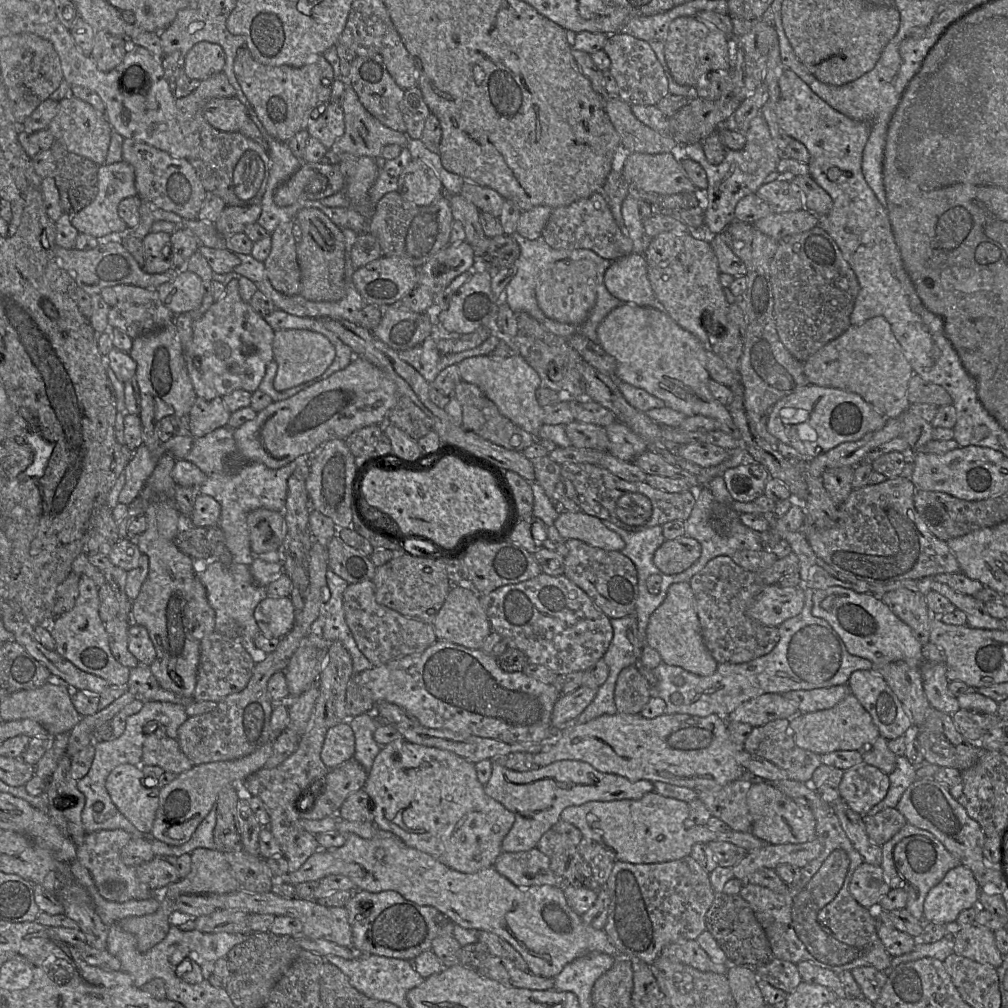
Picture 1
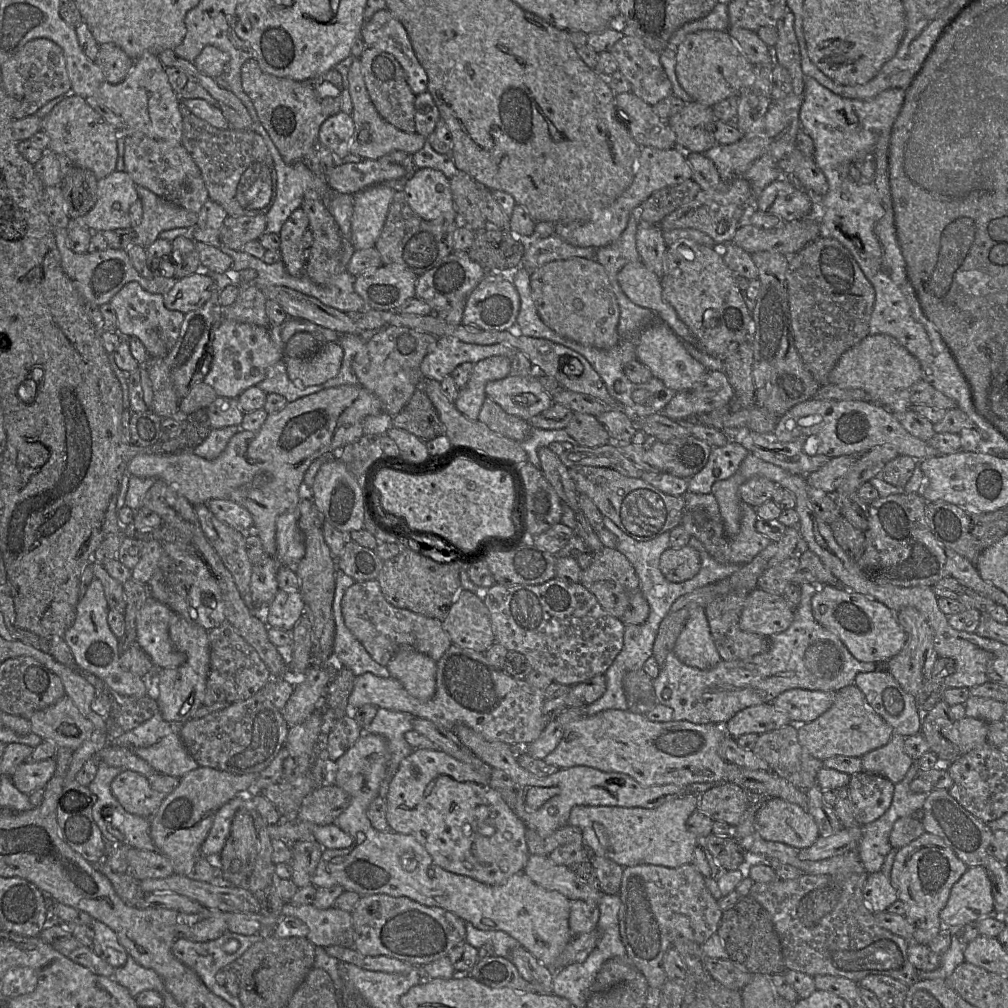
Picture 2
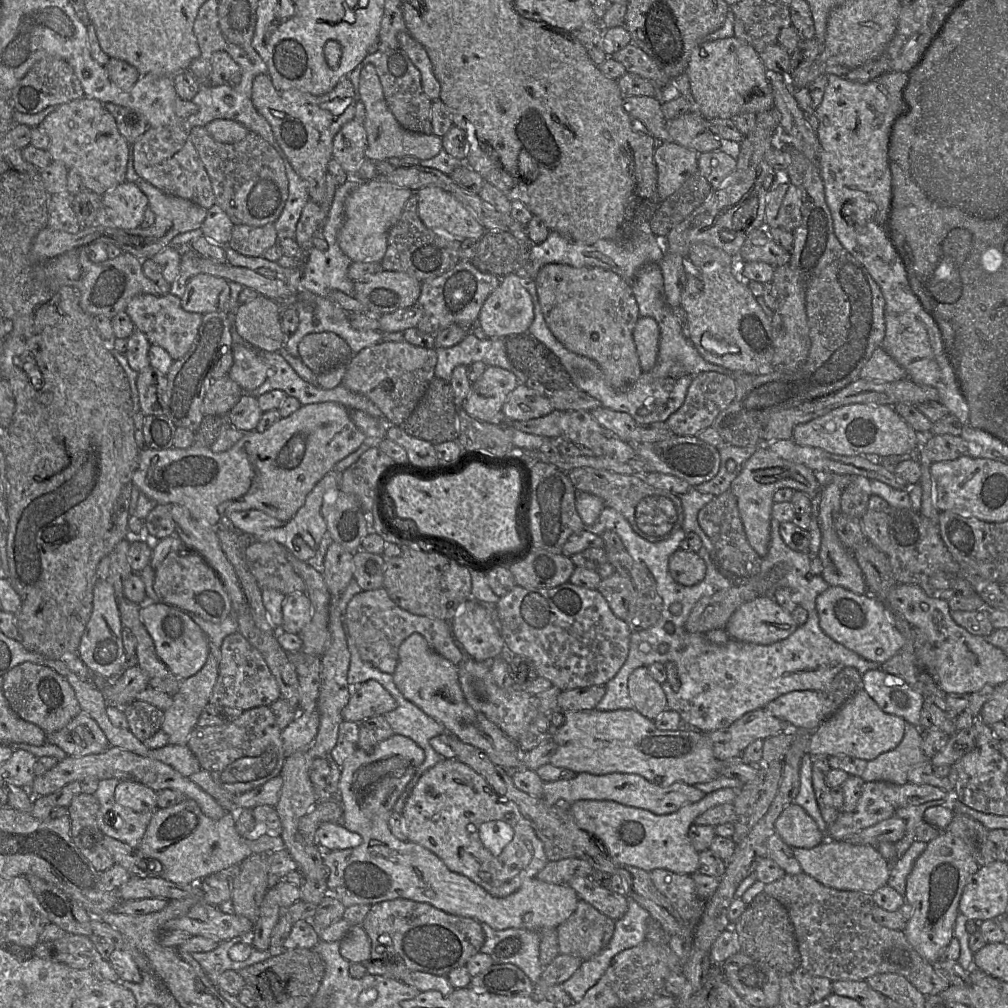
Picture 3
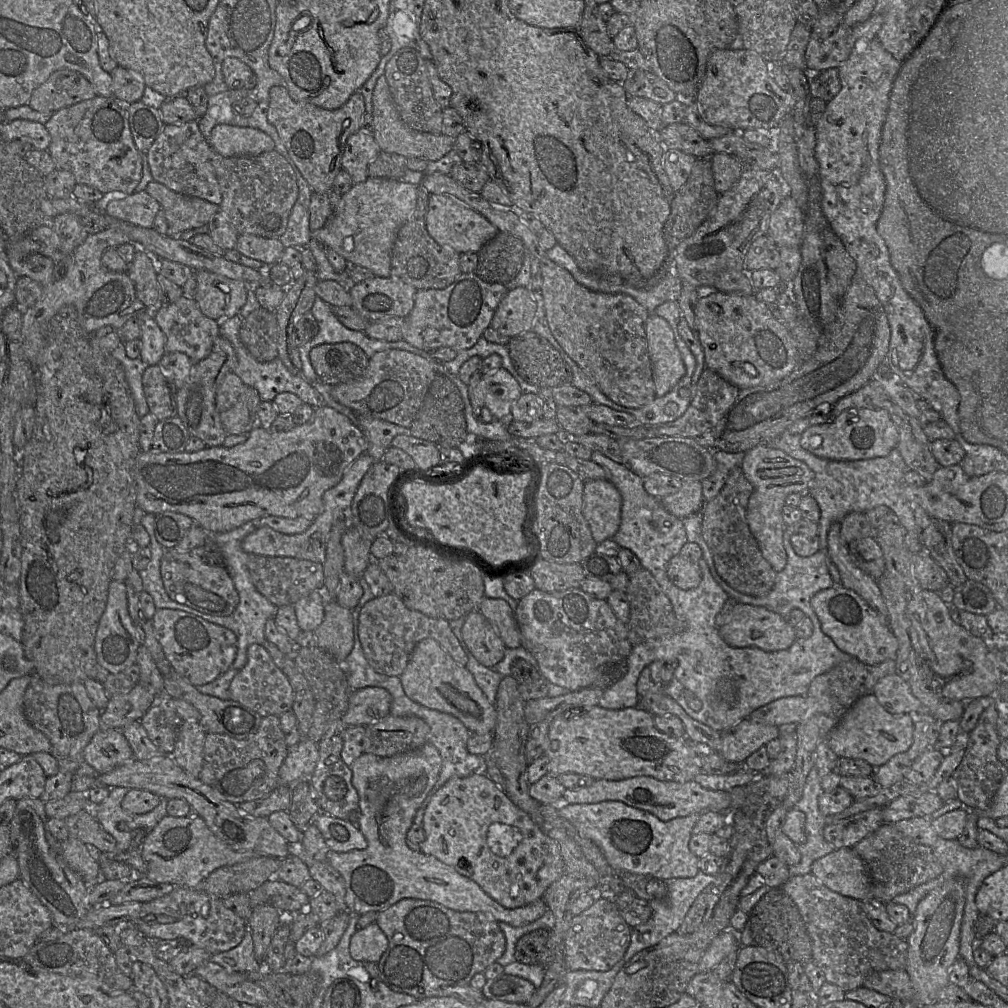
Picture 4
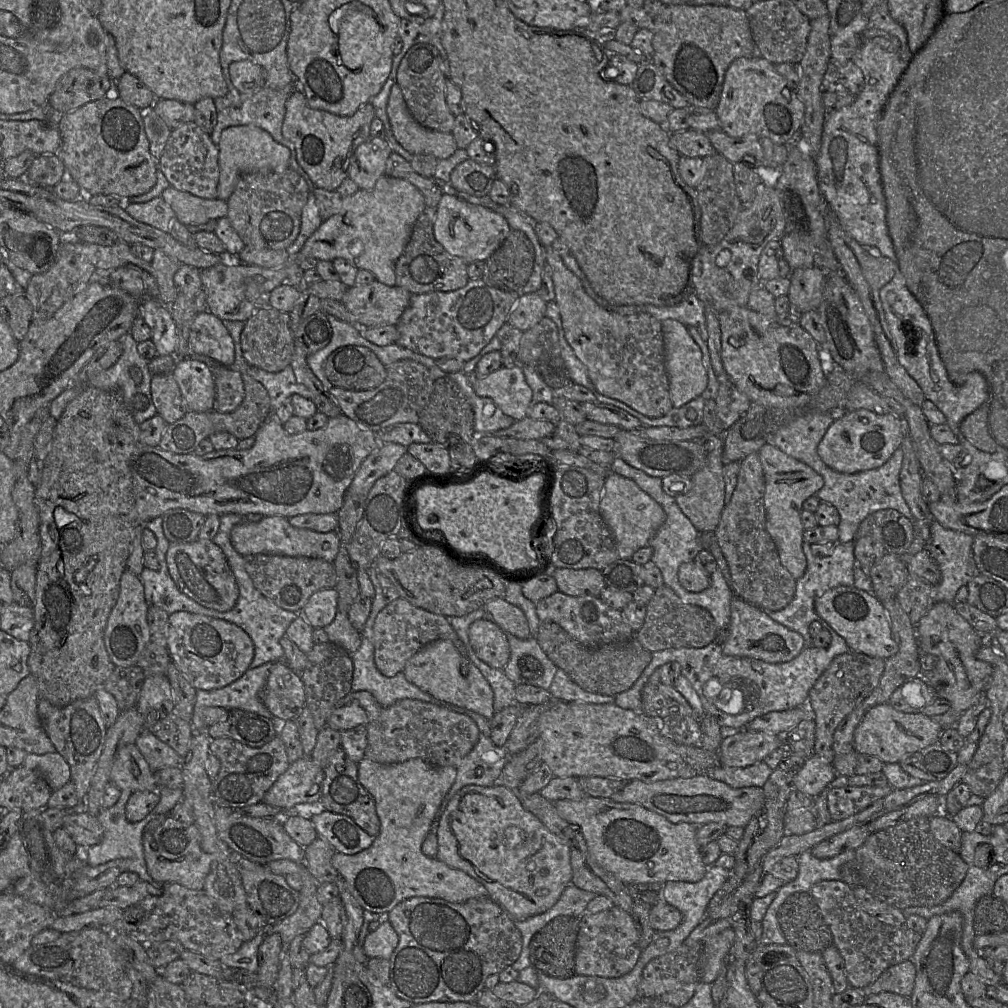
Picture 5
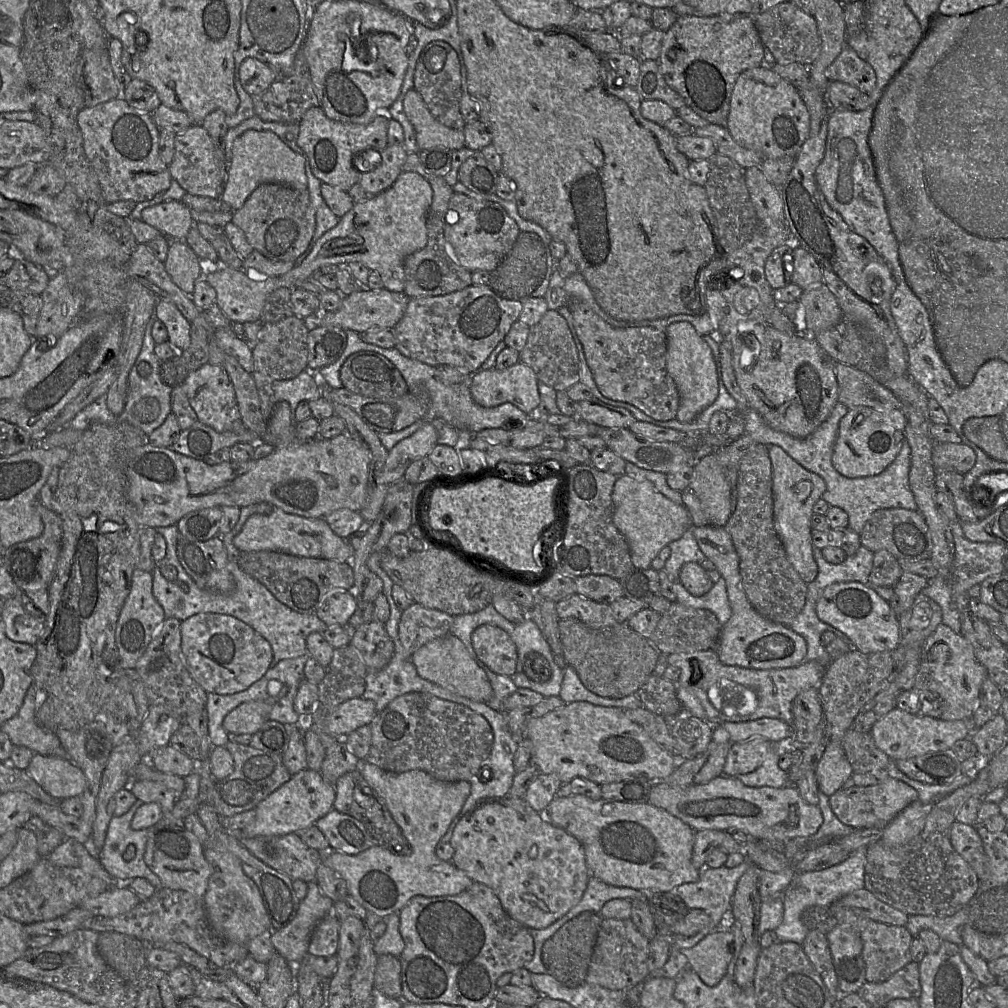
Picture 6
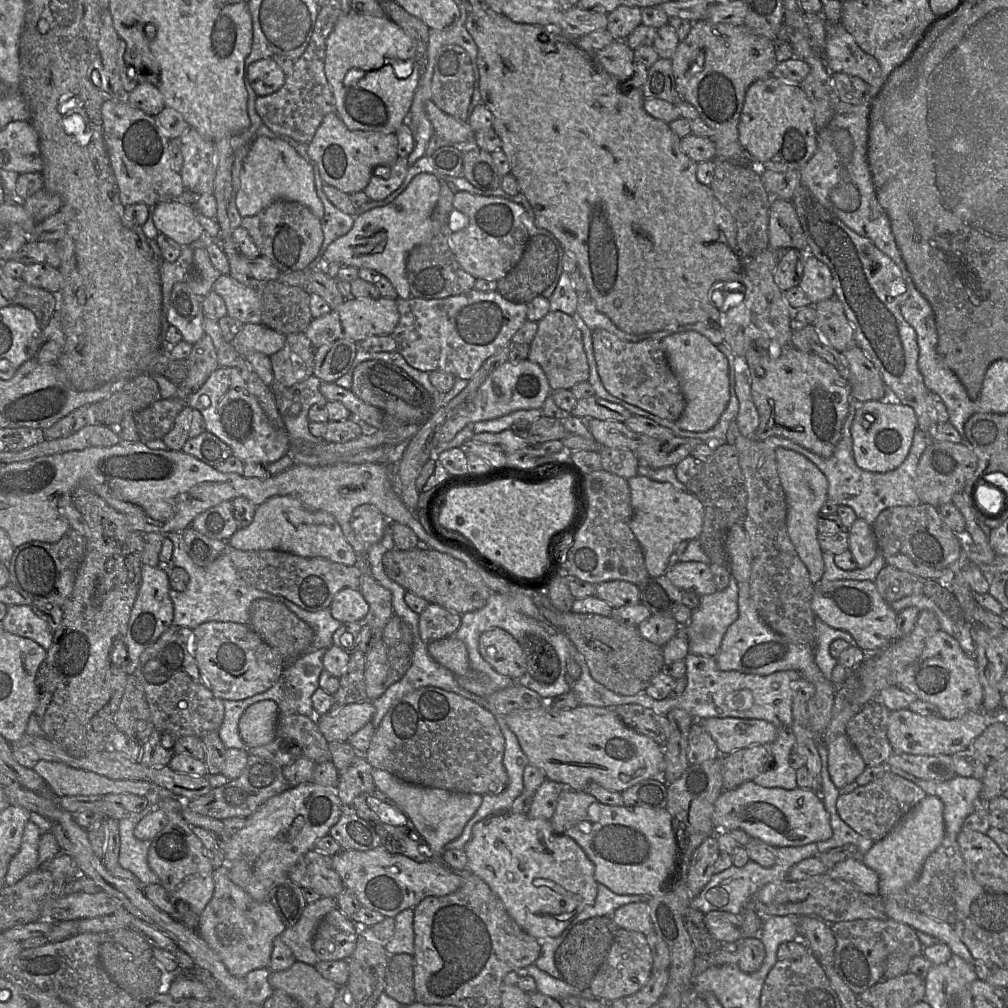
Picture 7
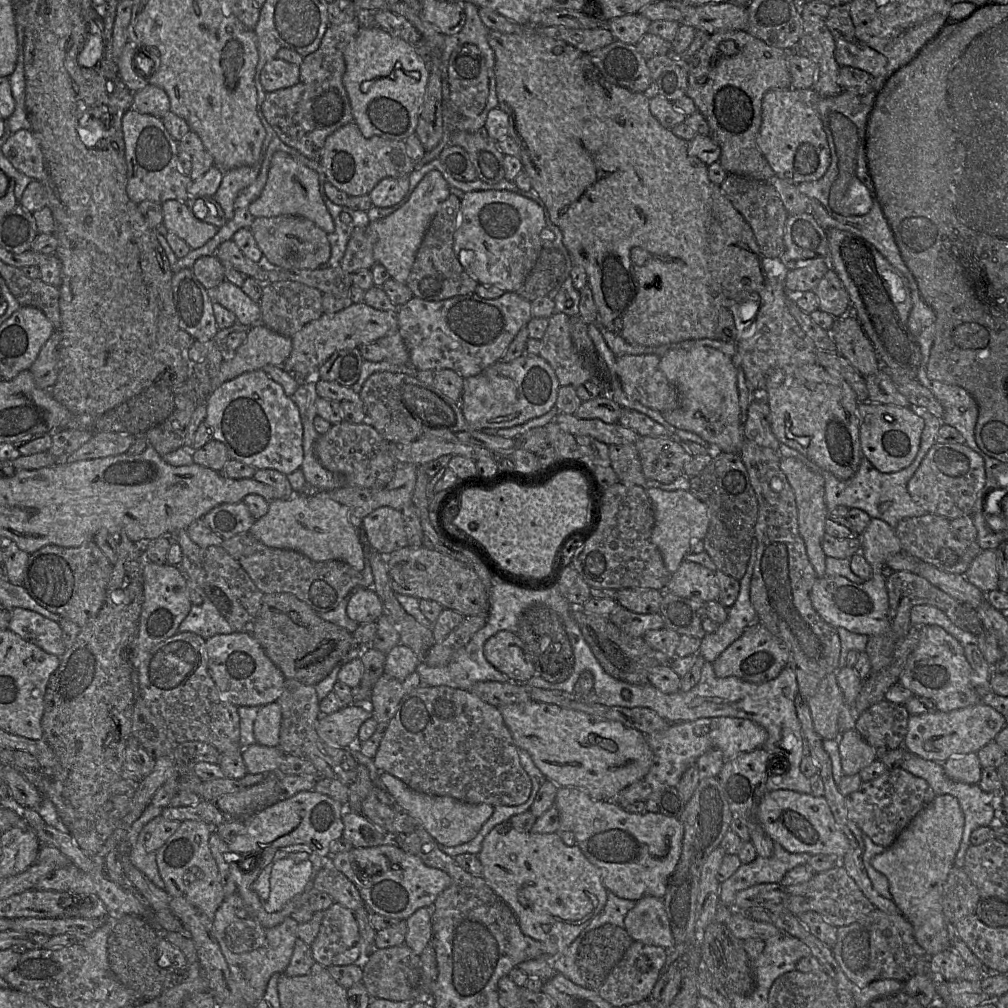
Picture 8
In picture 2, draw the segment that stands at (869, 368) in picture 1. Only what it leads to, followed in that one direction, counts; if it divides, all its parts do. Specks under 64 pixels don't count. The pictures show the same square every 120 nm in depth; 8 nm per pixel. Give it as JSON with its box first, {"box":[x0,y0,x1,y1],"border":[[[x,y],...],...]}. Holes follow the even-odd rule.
{"box":[827,334,920,414],"border":[[[869,334],[842,354],[829,373],[827,383],[840,388],[861,389],[870,396],[871,403],[897,414],[911,409],[909,388],[920,379],[917,359],[896,339],[886,334]]]}

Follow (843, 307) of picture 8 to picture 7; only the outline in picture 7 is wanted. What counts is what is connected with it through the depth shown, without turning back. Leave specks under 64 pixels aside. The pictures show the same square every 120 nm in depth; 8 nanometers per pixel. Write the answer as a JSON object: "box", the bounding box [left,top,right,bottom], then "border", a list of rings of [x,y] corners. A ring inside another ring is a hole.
{"box":[798,254,834,305],"border":[[[807,254],[804,258],[803,274],[798,287],[812,305],[834,296],[832,275],[828,266],[812,254]]]}

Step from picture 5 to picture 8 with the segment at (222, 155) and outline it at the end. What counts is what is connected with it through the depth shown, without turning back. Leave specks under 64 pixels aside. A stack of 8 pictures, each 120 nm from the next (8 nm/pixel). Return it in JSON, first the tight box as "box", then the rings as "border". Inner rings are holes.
{"box":[249,151,335,234],"border":[[[283,151],[273,154],[265,187],[261,195],[250,204],[249,211],[255,218],[301,216],[314,222],[327,234],[335,230],[333,218],[320,194],[318,173]]]}

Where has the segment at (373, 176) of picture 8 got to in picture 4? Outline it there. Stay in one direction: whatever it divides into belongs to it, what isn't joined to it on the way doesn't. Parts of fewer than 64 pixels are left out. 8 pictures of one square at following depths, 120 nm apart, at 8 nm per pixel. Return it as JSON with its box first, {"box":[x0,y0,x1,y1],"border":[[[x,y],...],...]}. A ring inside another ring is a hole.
{"box":[268,84,365,193],"border":[[[284,84],[270,89],[268,121],[275,126],[290,158],[315,193],[328,193],[342,169],[342,156],[350,135],[363,127],[365,100],[360,91],[351,95],[338,109],[329,110],[295,100]]]}

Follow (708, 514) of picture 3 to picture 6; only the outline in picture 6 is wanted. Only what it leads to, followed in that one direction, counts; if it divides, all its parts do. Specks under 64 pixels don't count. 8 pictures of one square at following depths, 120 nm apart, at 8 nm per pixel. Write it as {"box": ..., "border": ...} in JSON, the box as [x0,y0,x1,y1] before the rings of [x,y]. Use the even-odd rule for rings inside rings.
{"box":[723,443,807,627],"border":[[[756,443],[740,460],[736,504],[723,527],[730,534],[739,556],[742,585],[749,602],[765,618],[788,627],[805,605],[807,583],[789,562],[774,528],[768,446]]]}

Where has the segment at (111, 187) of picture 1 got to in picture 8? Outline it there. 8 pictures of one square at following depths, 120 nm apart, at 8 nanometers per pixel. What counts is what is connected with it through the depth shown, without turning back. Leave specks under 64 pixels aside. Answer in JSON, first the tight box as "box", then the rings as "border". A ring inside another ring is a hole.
{"box":[161,200,219,249],"border":[[[167,200],[161,206],[162,224],[168,232],[184,240],[191,249],[202,247],[219,231],[216,226],[197,219],[186,202]]]}

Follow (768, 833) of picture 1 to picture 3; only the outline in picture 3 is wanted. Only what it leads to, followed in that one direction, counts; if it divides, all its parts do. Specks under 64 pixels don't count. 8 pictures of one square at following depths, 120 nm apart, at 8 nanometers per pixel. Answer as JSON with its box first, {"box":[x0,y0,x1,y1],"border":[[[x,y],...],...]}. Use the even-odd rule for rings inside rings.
{"box":[774,802,825,848],"border":[[[795,802],[787,805],[774,824],[774,831],[792,848],[813,848],[825,840],[811,816]]]}

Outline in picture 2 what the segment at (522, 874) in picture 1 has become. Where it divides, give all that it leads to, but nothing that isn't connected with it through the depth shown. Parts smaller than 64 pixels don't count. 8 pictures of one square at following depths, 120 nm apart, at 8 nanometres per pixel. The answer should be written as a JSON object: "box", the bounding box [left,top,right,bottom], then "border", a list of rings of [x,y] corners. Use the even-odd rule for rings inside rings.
{"box":[523,854,603,903],"border":[[[530,854],[523,873],[535,884],[558,891],[570,901],[598,903],[603,892],[581,881],[567,866],[557,865],[548,856]]]}

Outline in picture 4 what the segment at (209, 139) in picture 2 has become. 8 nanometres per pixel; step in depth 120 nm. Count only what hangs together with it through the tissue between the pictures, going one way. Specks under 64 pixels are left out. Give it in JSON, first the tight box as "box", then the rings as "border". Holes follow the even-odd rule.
{"box":[211,150,299,239],"border":[[[211,150],[211,163],[222,195],[220,210],[238,234],[279,239],[299,194],[295,172],[283,155],[271,150],[253,156],[224,157]]]}

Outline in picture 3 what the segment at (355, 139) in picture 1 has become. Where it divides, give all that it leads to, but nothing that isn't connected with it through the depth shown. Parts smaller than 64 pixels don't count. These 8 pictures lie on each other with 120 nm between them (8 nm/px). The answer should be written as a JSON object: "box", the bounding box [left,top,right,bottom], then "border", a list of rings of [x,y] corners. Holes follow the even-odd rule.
{"box":[359,64,443,161],"border":[[[365,64],[360,72],[359,100],[366,108],[363,125],[367,132],[366,159],[387,161],[391,157],[414,156],[420,160],[435,157],[443,149],[442,137],[405,129],[398,122],[385,100],[383,87],[373,64]]]}

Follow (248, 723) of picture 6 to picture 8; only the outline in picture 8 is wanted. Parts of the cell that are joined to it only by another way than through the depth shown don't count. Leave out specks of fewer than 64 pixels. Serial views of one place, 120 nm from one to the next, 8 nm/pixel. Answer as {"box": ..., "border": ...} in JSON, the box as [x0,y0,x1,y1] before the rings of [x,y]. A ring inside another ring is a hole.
{"box":[253,702,281,747],"border":[[[277,702],[262,706],[253,726],[256,743],[268,747],[278,747],[281,719],[281,708]]]}

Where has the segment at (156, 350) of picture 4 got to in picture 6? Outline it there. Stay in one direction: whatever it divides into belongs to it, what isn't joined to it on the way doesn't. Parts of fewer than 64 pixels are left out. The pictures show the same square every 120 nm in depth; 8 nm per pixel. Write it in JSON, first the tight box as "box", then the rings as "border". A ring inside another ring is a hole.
{"box":[154,300,191,351],"border":[[[158,300],[154,314],[167,328],[168,342],[179,351],[190,345],[191,322],[179,311],[177,306],[168,300]]]}

